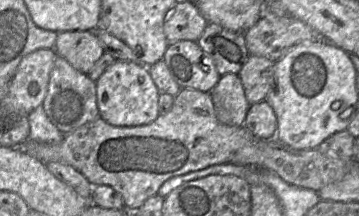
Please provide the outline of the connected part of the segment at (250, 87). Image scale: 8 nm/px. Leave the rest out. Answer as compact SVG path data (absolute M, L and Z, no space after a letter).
M250 55L238 73L250 105L266 100L273 83L275 62Z

